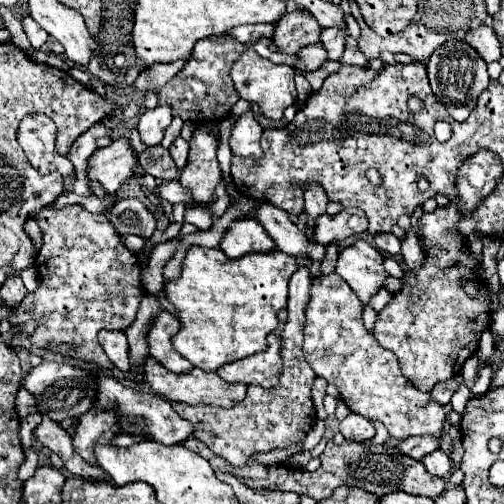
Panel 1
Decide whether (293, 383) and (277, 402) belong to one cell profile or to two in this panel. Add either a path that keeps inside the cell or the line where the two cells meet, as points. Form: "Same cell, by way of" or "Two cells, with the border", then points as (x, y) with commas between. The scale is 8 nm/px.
Same cell, by way of (284, 400)

